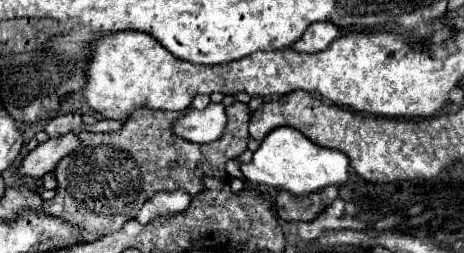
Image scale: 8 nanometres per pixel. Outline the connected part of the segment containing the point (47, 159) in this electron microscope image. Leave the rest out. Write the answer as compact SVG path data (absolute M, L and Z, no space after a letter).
M73 132L61 138L49 138L47 142L39 144L25 156L19 172L29 178L41 178L47 172L53 172L59 160L65 158L69 152L73 152L77 146L79 146L79 136Z

